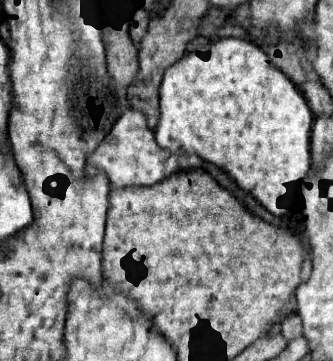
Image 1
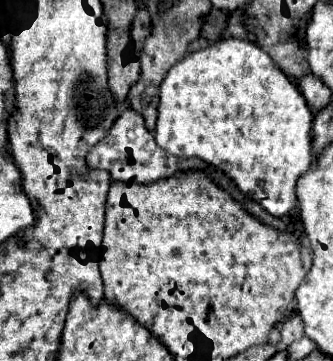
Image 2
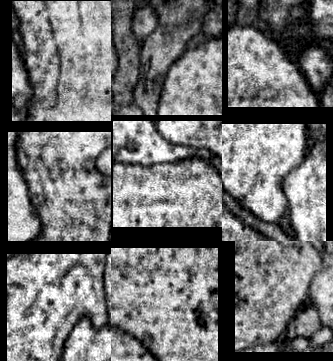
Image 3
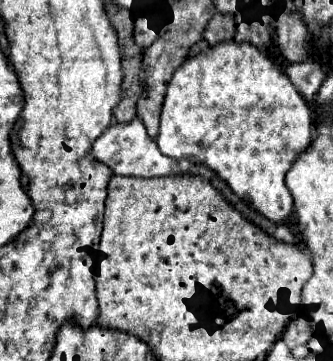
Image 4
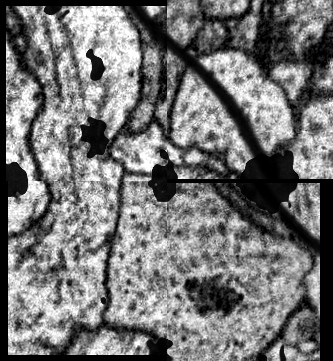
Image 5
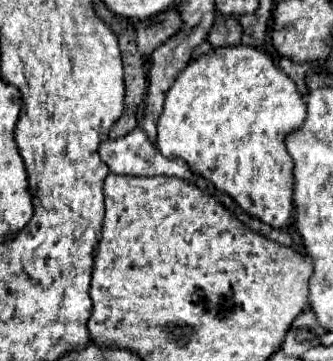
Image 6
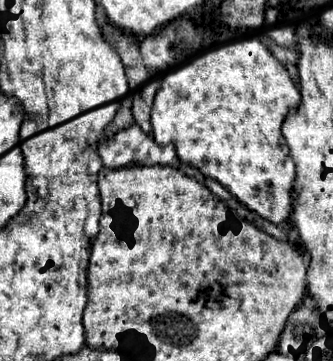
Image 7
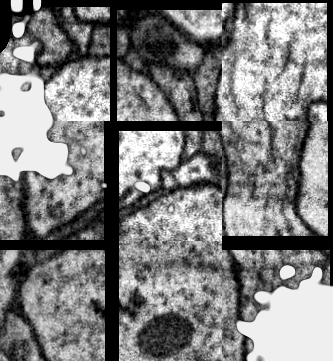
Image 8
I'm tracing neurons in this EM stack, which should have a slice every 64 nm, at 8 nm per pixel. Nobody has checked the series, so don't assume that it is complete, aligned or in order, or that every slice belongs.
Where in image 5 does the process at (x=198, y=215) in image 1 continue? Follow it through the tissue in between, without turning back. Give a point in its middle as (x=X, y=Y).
(x=201, y=290)

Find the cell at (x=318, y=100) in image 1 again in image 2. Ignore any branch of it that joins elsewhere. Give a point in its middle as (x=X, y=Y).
(x=318, y=97)

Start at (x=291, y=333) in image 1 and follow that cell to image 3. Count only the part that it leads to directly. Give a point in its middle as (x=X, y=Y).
(x=306, y=320)

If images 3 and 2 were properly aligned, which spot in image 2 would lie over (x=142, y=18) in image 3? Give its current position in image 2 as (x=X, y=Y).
(x=143, y=24)

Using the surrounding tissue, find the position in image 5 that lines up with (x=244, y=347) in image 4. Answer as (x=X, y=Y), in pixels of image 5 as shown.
(x=241, y=342)

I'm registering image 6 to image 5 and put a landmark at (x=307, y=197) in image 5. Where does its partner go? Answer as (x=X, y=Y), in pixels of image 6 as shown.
(x=332, y=188)

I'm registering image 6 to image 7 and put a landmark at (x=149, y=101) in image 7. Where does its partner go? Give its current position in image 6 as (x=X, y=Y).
(x=155, y=114)

